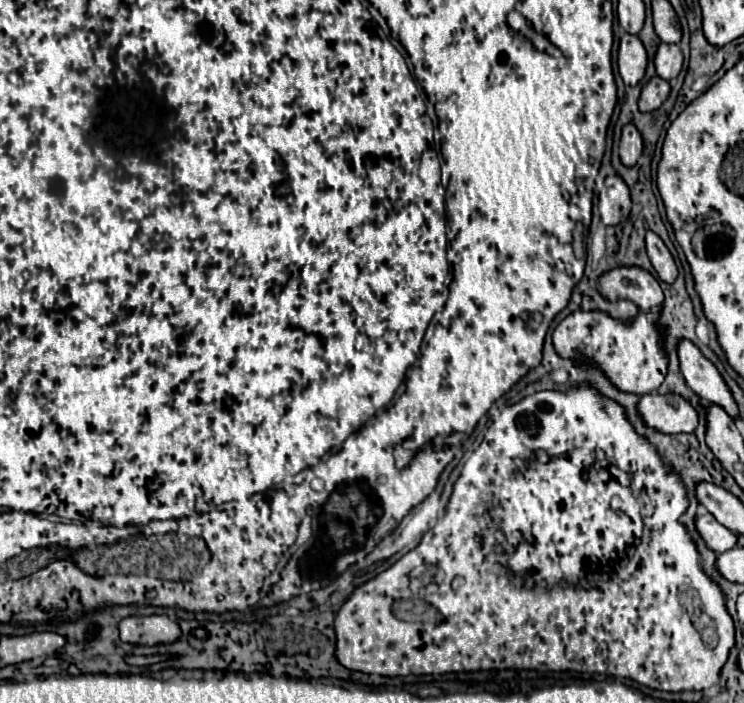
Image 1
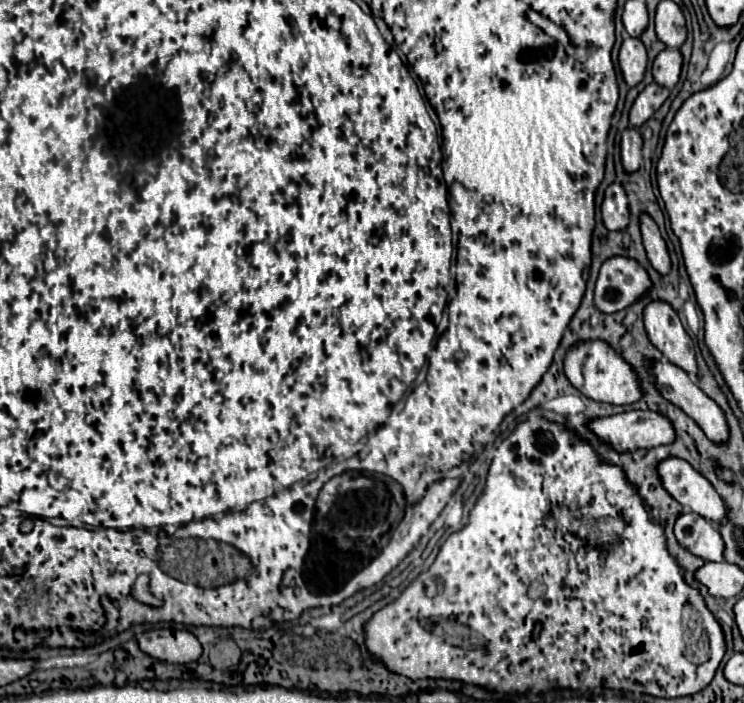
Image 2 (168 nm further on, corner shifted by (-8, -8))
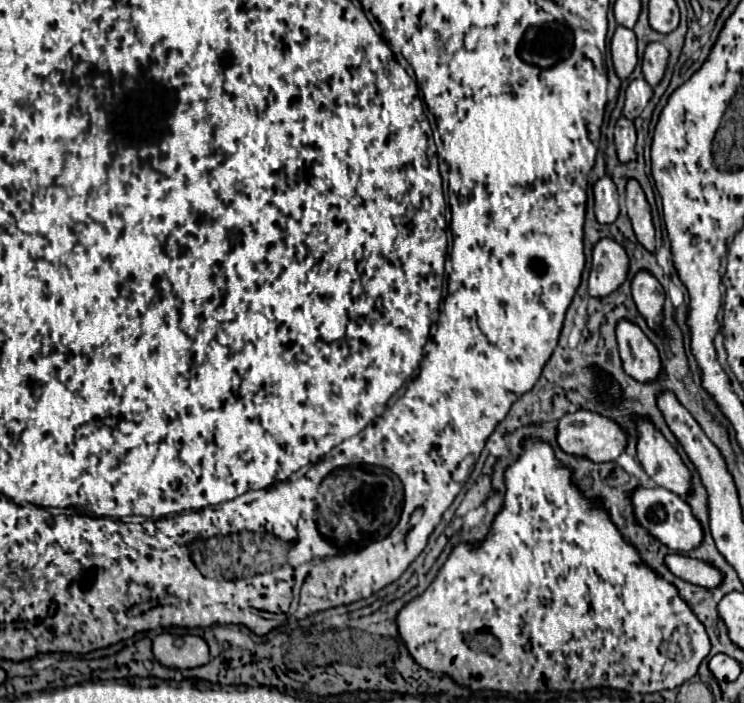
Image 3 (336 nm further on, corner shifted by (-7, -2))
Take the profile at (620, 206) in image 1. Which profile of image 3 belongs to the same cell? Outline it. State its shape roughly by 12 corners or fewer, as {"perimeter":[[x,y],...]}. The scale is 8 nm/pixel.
{"perimeter":[[609,176],[593,186],[595,218],[615,222],[619,214],[617,188]]}

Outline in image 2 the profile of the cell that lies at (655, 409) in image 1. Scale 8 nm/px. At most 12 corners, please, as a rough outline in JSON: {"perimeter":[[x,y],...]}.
{"perimeter":[[632,410],[590,422],[616,450],[676,440],[672,420]]}

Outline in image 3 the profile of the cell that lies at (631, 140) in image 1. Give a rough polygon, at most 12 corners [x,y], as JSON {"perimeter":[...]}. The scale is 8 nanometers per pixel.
{"perimeter":[[623,116],[615,124],[621,162],[635,154],[635,126]]}

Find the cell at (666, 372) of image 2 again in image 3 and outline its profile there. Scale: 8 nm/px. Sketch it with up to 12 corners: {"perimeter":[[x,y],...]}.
{"perimeter":[[619,320],[615,334],[623,370],[655,380],[661,358],[643,330]]}

